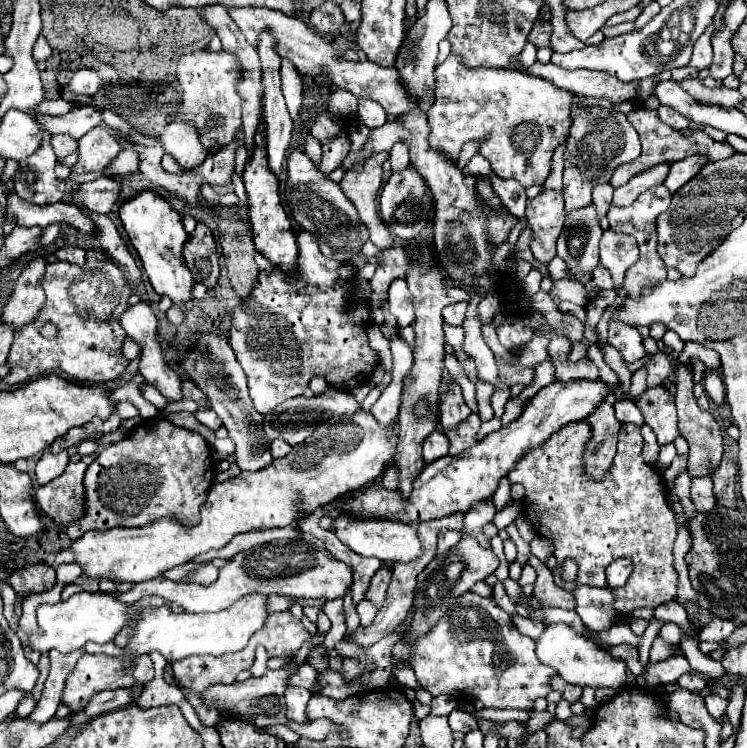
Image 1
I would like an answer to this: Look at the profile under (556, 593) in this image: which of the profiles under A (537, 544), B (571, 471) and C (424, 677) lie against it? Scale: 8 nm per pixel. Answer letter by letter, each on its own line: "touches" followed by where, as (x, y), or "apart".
A: touches (538, 558)
B: touches (557, 585)
C: apart

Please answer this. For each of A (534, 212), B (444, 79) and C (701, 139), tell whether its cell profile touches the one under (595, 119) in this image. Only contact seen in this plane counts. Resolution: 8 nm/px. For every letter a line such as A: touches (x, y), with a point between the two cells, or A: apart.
A: touches (564, 204)
B: touches (571, 120)
C: touches (640, 147)

